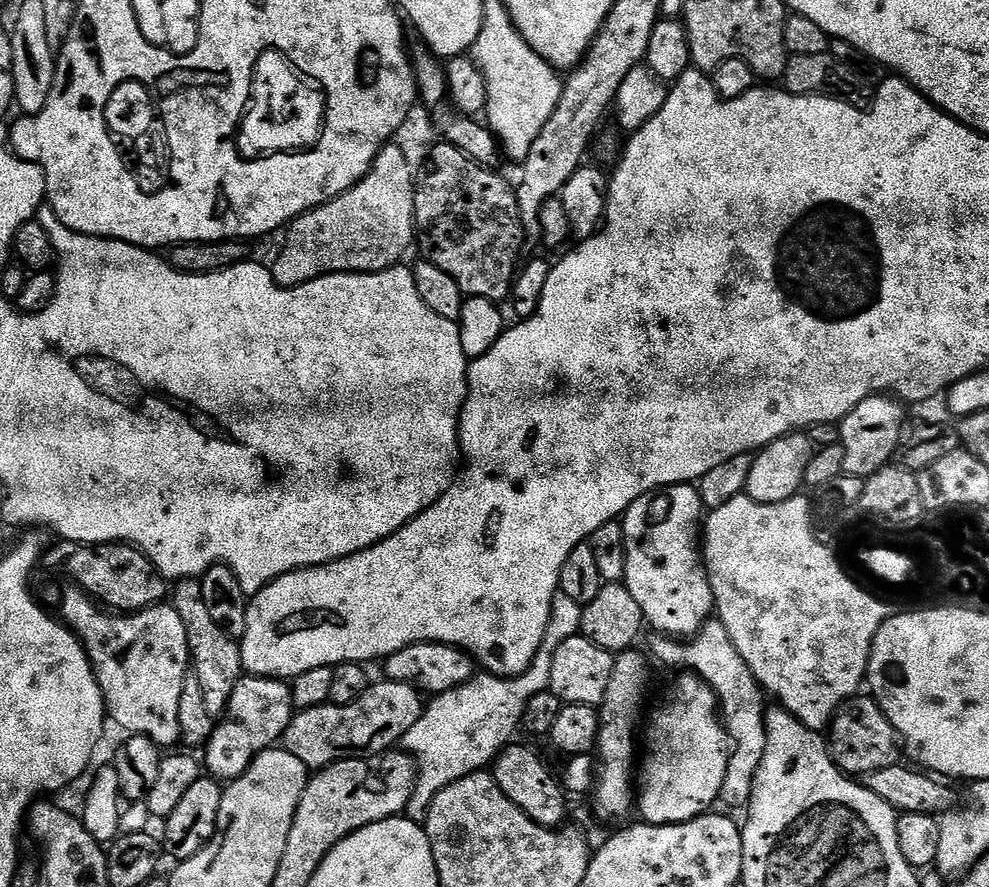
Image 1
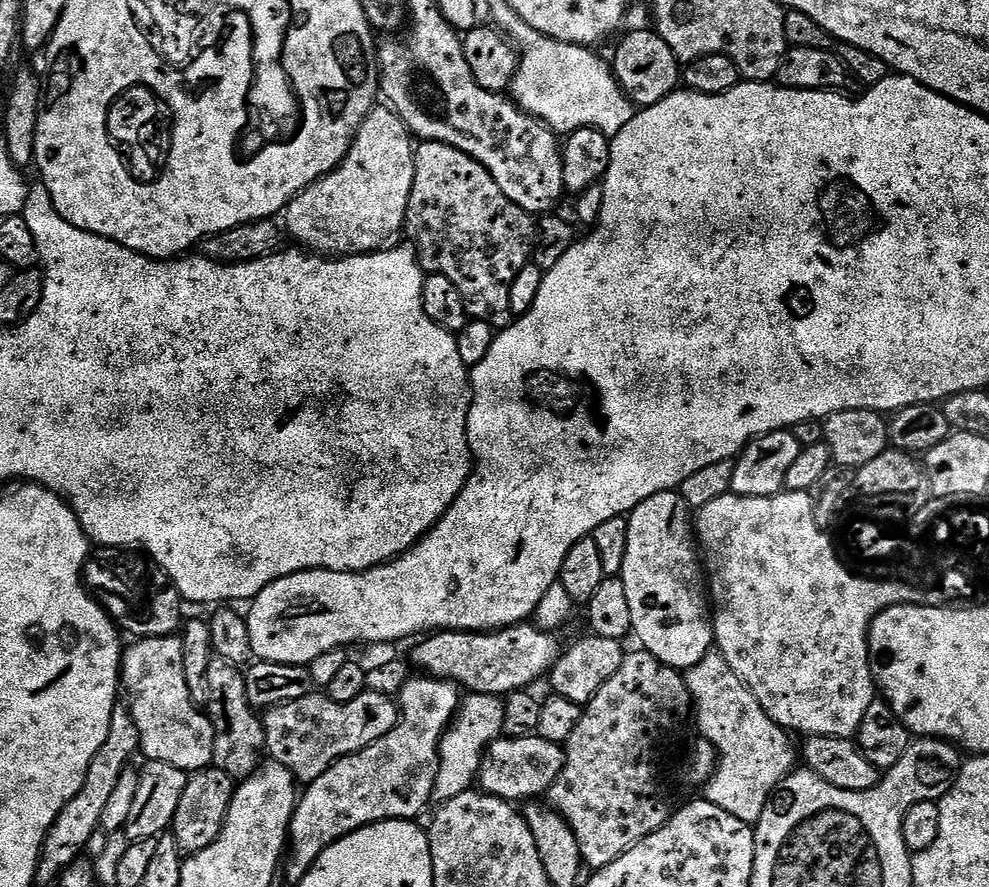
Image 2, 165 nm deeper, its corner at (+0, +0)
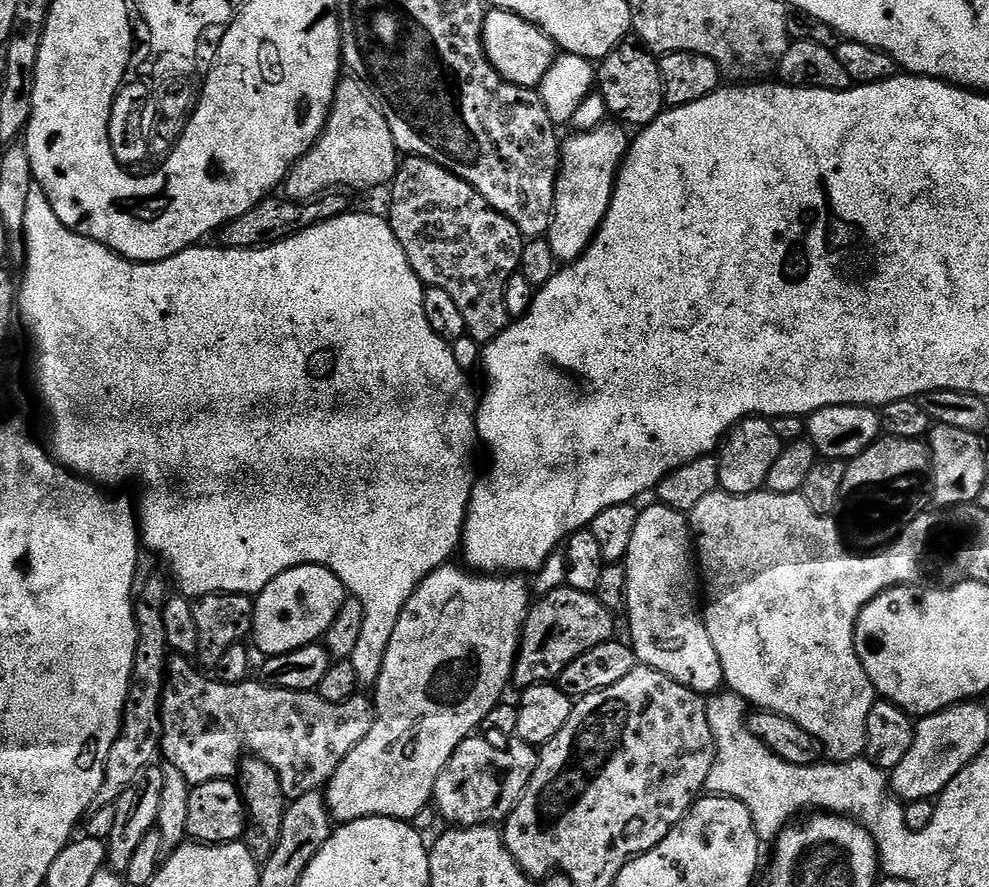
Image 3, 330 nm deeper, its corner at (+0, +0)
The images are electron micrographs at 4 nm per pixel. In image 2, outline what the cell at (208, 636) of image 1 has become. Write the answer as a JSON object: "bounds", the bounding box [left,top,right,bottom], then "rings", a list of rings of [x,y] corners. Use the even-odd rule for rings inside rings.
{"bounds":[206,658,268,782],"rings":[[[219,658],[210,662],[210,670],[206,674],[208,683],[208,699],[206,711],[214,726],[214,750],[212,764],[218,770],[230,774],[234,782],[245,780],[256,773],[266,756],[268,739],[264,733],[264,721],[261,713],[253,708],[246,694],[244,672],[237,665]]]}

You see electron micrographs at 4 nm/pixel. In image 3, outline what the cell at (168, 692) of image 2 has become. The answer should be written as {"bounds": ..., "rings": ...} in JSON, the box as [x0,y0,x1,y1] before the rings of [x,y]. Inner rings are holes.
{"bounds":[160,658,376,801],"rings":[[[176,658],[168,665],[168,681],[164,684],[164,697],[160,703],[160,752],[167,763],[182,770],[182,778],[186,778],[193,786],[235,773],[238,758],[249,752],[270,762],[289,801],[297,800],[302,798],[302,794],[321,791],[338,770],[346,754],[350,754],[350,750],[354,750],[354,746],[358,746],[358,742],[362,742],[362,738],[370,734],[370,726],[374,726],[376,721],[373,701],[369,697],[367,700],[363,694],[351,696],[341,704],[331,704],[315,691],[295,692],[272,688],[269,684],[252,678],[245,680],[243,684],[221,684],[216,678],[207,680],[199,672],[199,667],[192,668],[192,663],[188,658]]]}

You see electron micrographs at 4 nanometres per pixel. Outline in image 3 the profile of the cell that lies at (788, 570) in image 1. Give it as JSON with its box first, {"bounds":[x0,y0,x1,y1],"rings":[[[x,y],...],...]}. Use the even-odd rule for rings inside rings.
{"bounds":[690,490,926,762],"rings":[[[718,490],[714,494],[706,494],[698,506],[690,513],[690,527],[694,537],[694,552],[698,557],[698,568],[702,573],[702,584],[708,587],[706,603],[703,605],[704,625],[710,634],[710,642],[714,642],[714,650],[718,650],[718,659],[722,662],[724,671],[724,683],[731,691],[734,691],[748,701],[749,705],[766,712],[777,712],[802,726],[806,734],[815,738],[817,745],[822,746],[825,753],[828,752],[833,761],[843,762],[846,760],[859,760],[865,755],[866,746],[866,722],[870,718],[870,710],[878,702],[878,693],[862,662],[856,653],[856,623],[862,614],[862,610],[878,594],[882,594],[891,588],[908,586],[908,577],[916,571],[917,553],[920,552],[921,544],[924,543],[926,531],[926,518],[921,515],[912,521],[912,528],[906,526],[895,537],[891,551],[884,556],[873,560],[852,559],[841,551],[840,541],[836,533],[841,530],[841,525],[832,520],[831,515],[816,516],[811,509],[810,502],[799,492],[794,494],[774,494],[767,490],[761,490],[754,494],[735,496],[729,492]]]}

